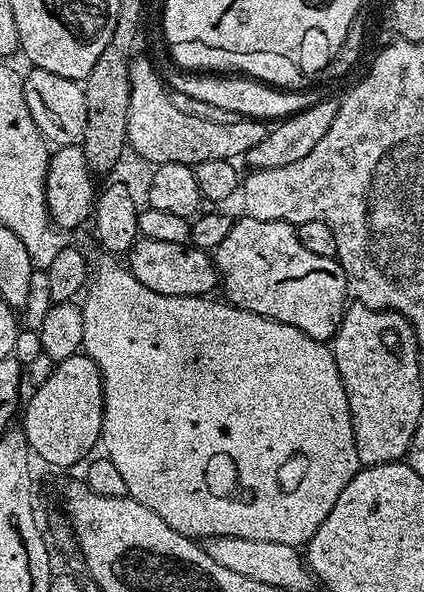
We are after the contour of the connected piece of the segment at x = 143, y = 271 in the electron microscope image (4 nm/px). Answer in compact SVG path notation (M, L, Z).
M141 236L127 253L127 267L133 276L147 286L147 290L155 290L155 294L171 294L172 296L203 296L212 293L213 287L218 287L219 277L217 265L213 263L212 255L206 249L194 248L192 244L179 242L155 242L155 238Z

